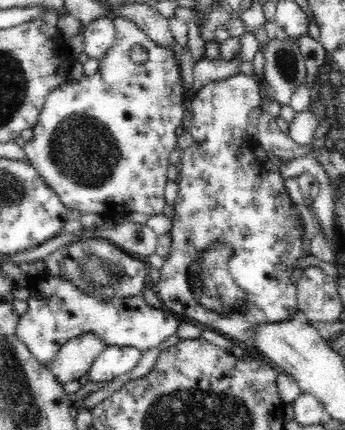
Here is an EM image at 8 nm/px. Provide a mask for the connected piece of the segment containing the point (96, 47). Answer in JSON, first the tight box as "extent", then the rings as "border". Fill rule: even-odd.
{"extent":[82,17,115,59],"border":[[[98,17],[88,24],[82,44],[88,58],[100,59],[108,53],[115,41],[115,25],[111,17]]]}

